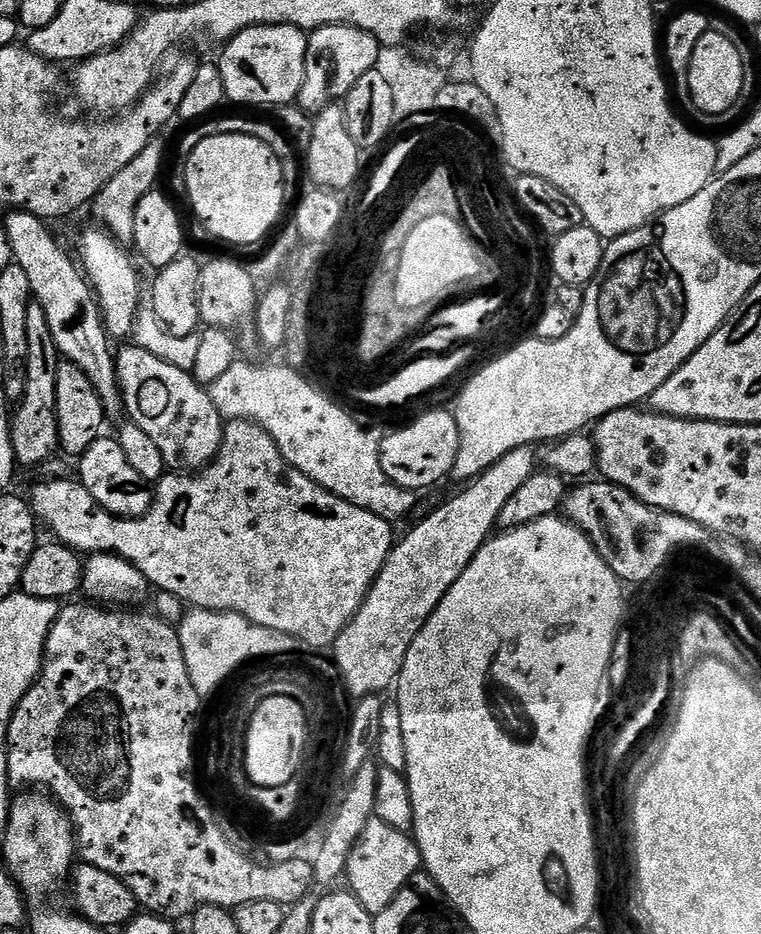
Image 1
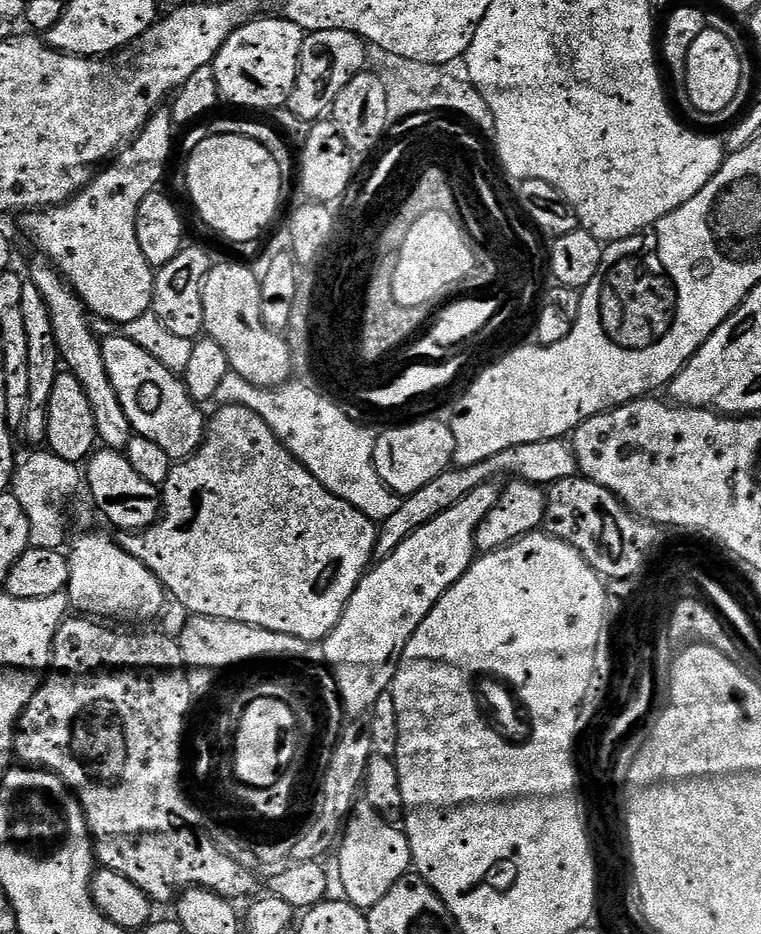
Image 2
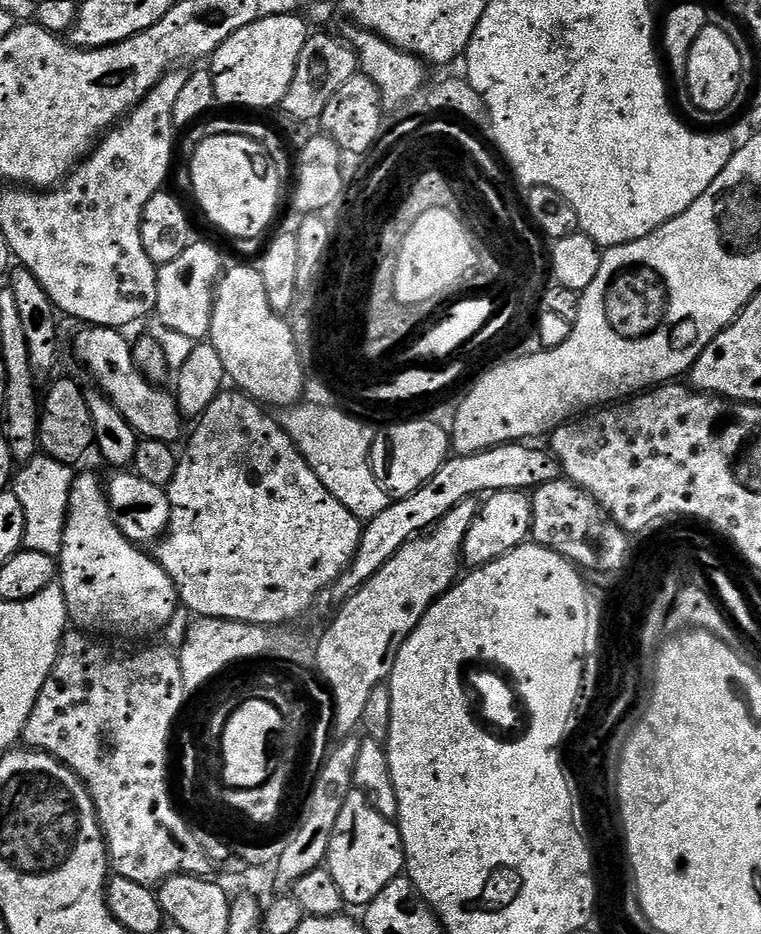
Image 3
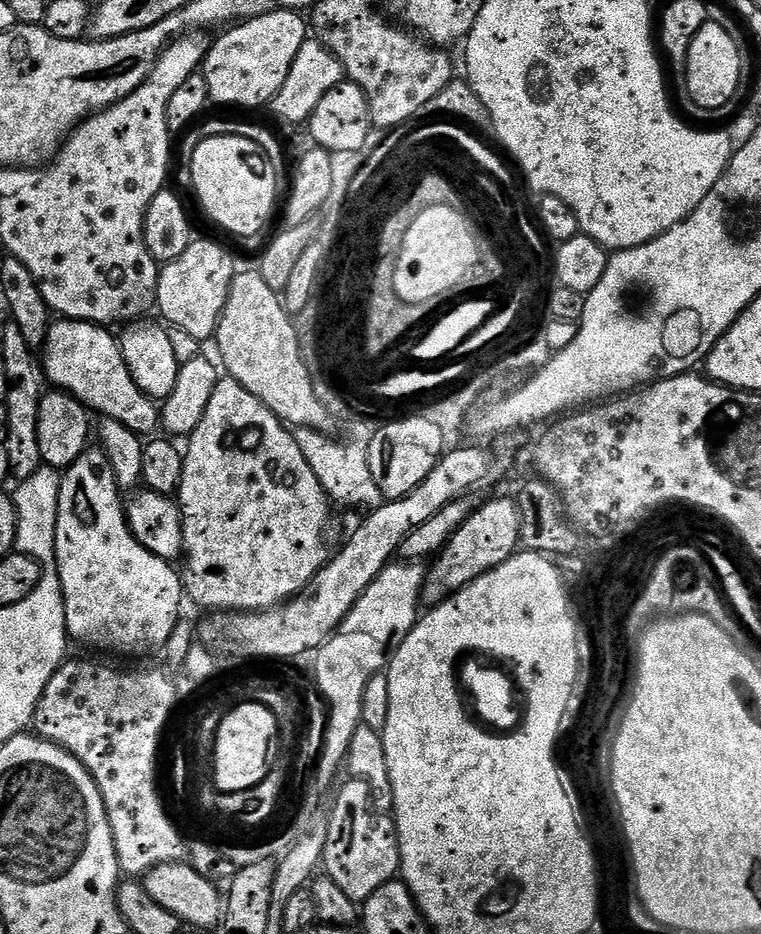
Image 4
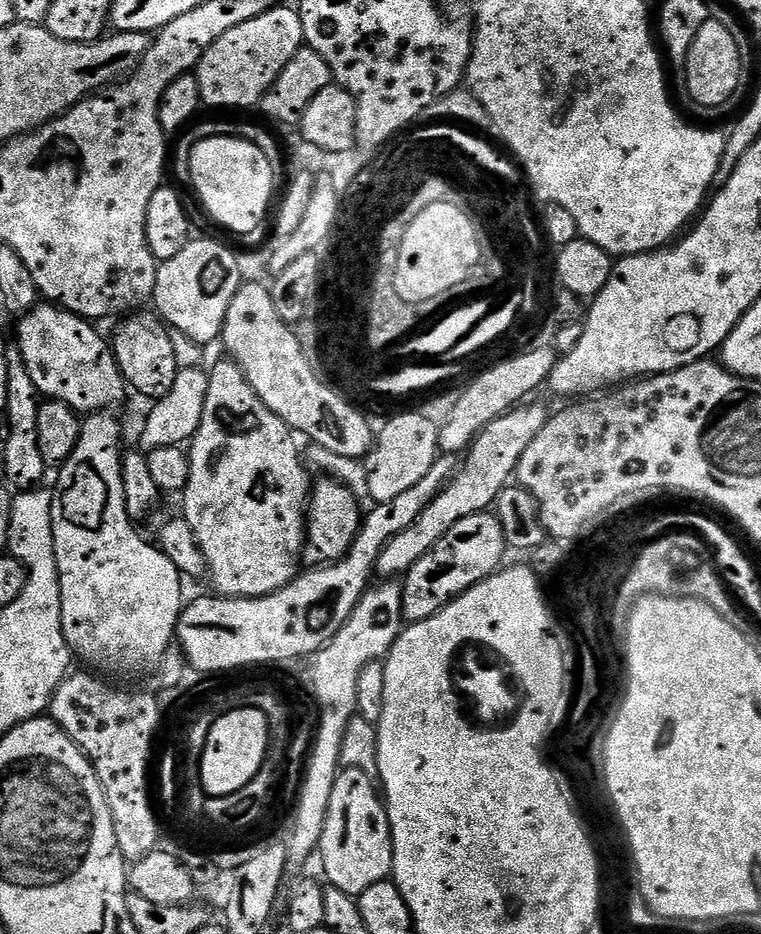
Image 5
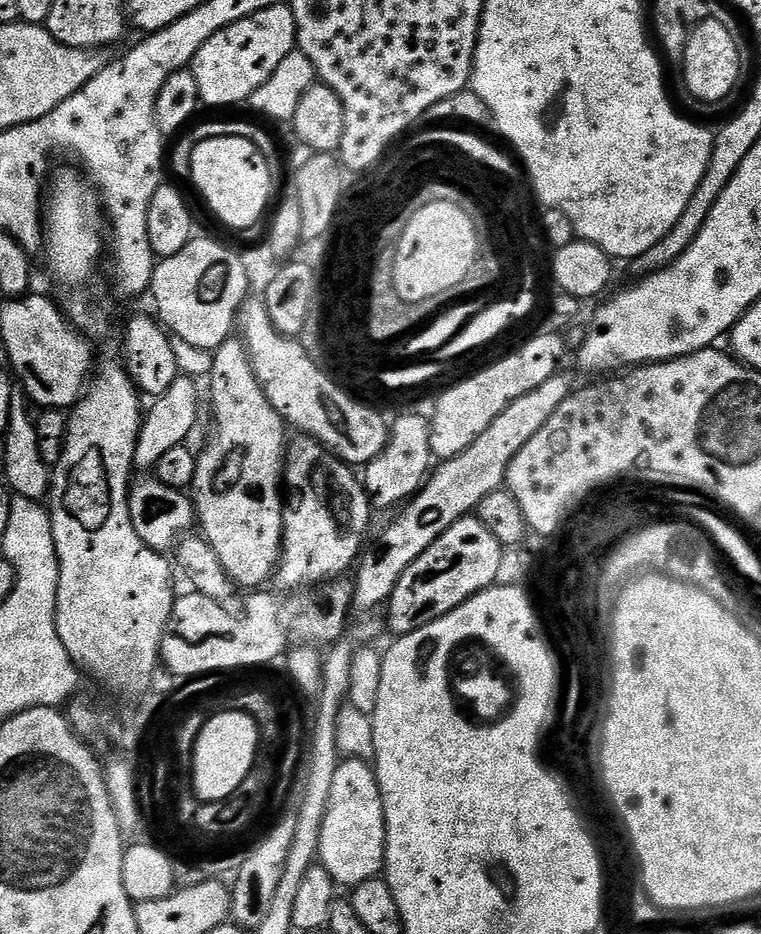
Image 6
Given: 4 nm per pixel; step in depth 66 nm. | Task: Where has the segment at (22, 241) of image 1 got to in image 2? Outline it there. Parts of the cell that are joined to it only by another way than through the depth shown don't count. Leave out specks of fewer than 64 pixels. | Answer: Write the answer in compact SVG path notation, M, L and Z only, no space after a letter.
M37 255L30 264L30 282L37 286L50 310L51 322L54 326L56 344L65 367L82 382L87 397L94 410L96 435L105 448L116 451L127 451L134 435L132 423L126 417L125 408L121 404L120 393L114 390L106 368L103 343L90 328L90 316L80 296L71 288L71 284L61 275L48 258Z

